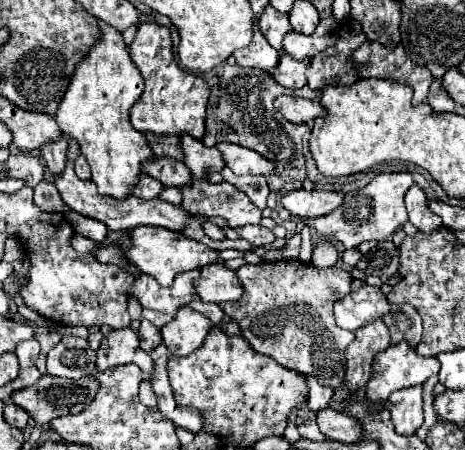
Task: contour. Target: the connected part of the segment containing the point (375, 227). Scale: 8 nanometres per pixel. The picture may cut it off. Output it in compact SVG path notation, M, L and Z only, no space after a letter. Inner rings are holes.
M382 173L372 183L368 183L364 189L346 193L344 203L340 207L336 207L334 211L330 211L328 215L322 215L318 219L292 217L292 221L294 223L302 221L304 225L314 227L320 235L336 237L346 249L358 247L360 243L372 241L372 239L384 241L390 235L394 235L394 231L408 221L408 213L404 207L404 193L410 189L412 183L414 181L412 181L410 173Z

